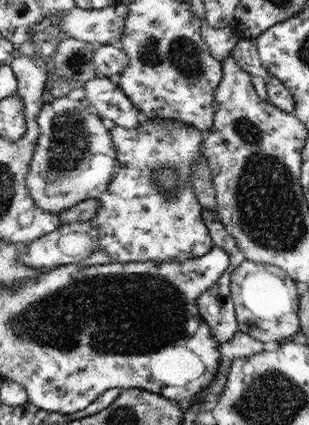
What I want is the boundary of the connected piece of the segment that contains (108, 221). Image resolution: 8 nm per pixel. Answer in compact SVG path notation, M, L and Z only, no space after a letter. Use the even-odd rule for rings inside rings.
M168 119L140 120L136 128L126 128L110 125L115 144L119 172L112 179L111 184L97 199L100 200L98 212L90 221L99 230L97 250L103 250L113 259L112 263L132 263L136 261L174 262L179 260L204 256L215 246L211 239L210 228L203 219L203 205L200 204L191 188L191 181L195 179L195 166L202 162L205 132ZM157 168L175 168L179 176L179 185L175 194L165 192L153 178Z

